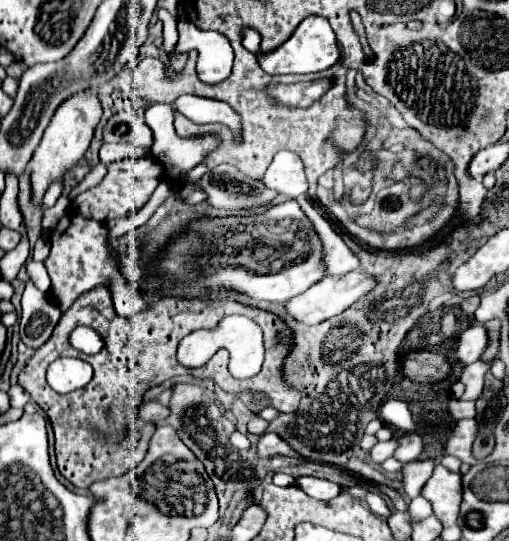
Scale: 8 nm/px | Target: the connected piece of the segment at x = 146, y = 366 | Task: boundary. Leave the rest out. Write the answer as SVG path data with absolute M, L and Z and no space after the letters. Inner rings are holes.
M98 286L96 290L82 294L62 314L50 340L34 352L34 356L28 360L24 370L18 374L18 384L48 414L48 418L52 422L54 438L56 438L54 450L56 450L58 470L76 488L88 488L92 482L122 476L136 466L136 456L132 450L110 450L110 456L100 456L100 452L108 454L108 450L96 450L96 434L98 434L98 426L104 426L104 410L110 406L126 406L126 408L136 410L142 402L142 394L148 388L158 386L164 380L170 380L174 376L192 374L194 378L212 378L226 392L234 392L234 394L238 394L242 390L262 392L264 396L270 398L270 404L276 410L280 410L280 412L298 410L300 394L282 382L282 360L290 352L292 332L286 328L286 324L278 316L238 304L238 302L230 302L230 300L214 302L207 298L177 297L169 294L150 298L156 298L156 300L138 316L118 318L116 312L112 312L112 298L108 288ZM230 314L244 314L262 328L266 360L264 360L260 374L256 374L254 378L248 378L248 380L232 378L228 372L228 352L226 350L218 350L210 358L210 362L204 364L202 368L188 370L188 368L180 366L176 360L178 342L188 332L194 332L200 328L216 328L218 322ZM78 326L88 326L88 328L100 332L100 336L104 340L104 348L98 354L94 354L94 356L84 354L70 344L70 332ZM56 356L72 356L72 358L86 360L94 368L94 378L90 380L90 384L86 384L82 390L74 390L70 394L56 394L54 390L50 390L44 374L46 374L48 364L54 362Z

